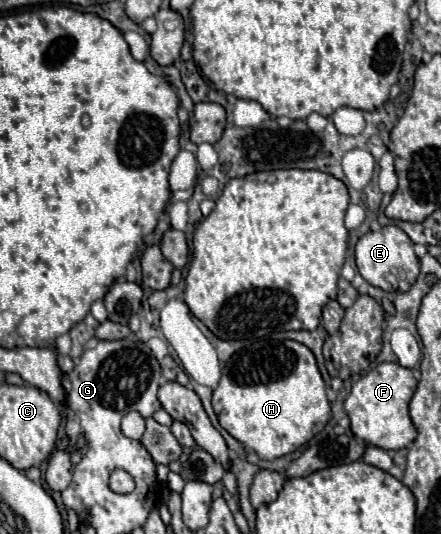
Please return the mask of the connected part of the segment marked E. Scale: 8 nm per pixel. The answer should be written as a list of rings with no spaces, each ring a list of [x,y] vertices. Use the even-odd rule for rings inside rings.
[[[382,226],[378,232],[368,232],[364,234],[358,244],[356,244],[356,266],[360,276],[370,282],[372,286],[378,286],[382,290],[394,290],[392,284],[386,282],[386,274],[394,274],[398,278],[398,290],[408,290],[414,282],[416,276],[420,272],[420,264],[418,258],[414,254],[412,248],[412,240],[406,236],[404,230],[400,230],[398,226]]]

